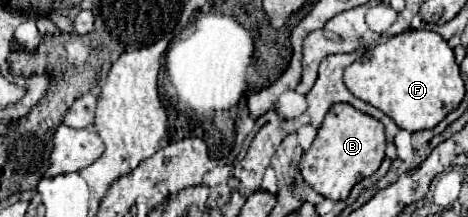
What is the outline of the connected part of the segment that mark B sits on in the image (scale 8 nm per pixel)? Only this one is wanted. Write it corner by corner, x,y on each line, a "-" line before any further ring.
337,103
325,115
325,121
311,145
299,161
303,179
323,197
341,201
347,199
353,185
371,177
385,159
385,131
383,123
357,111
353,105

